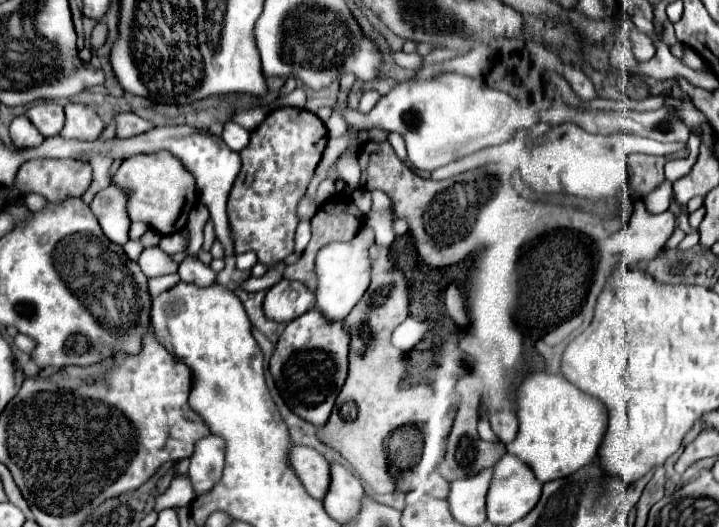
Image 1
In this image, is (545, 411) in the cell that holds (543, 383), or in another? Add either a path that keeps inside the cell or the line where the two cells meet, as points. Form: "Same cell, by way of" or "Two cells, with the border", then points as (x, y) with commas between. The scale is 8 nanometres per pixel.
Same cell, by way of (541, 397)

